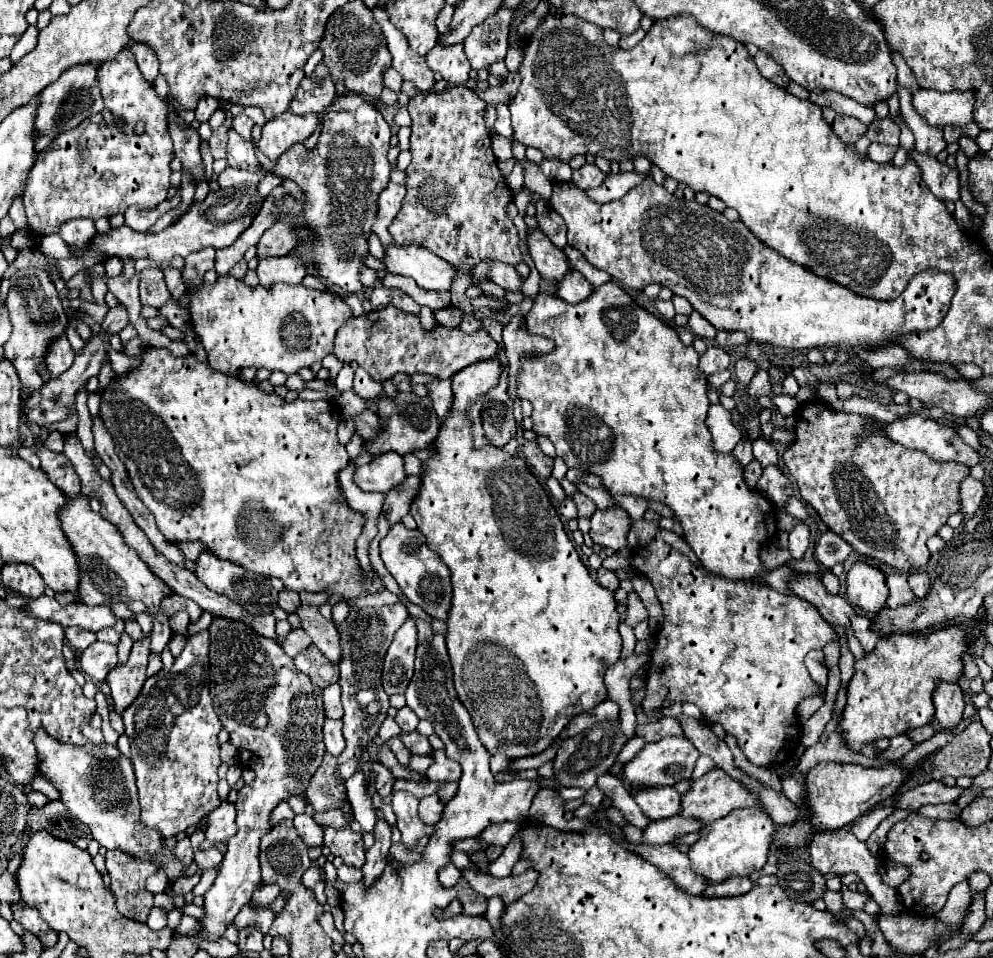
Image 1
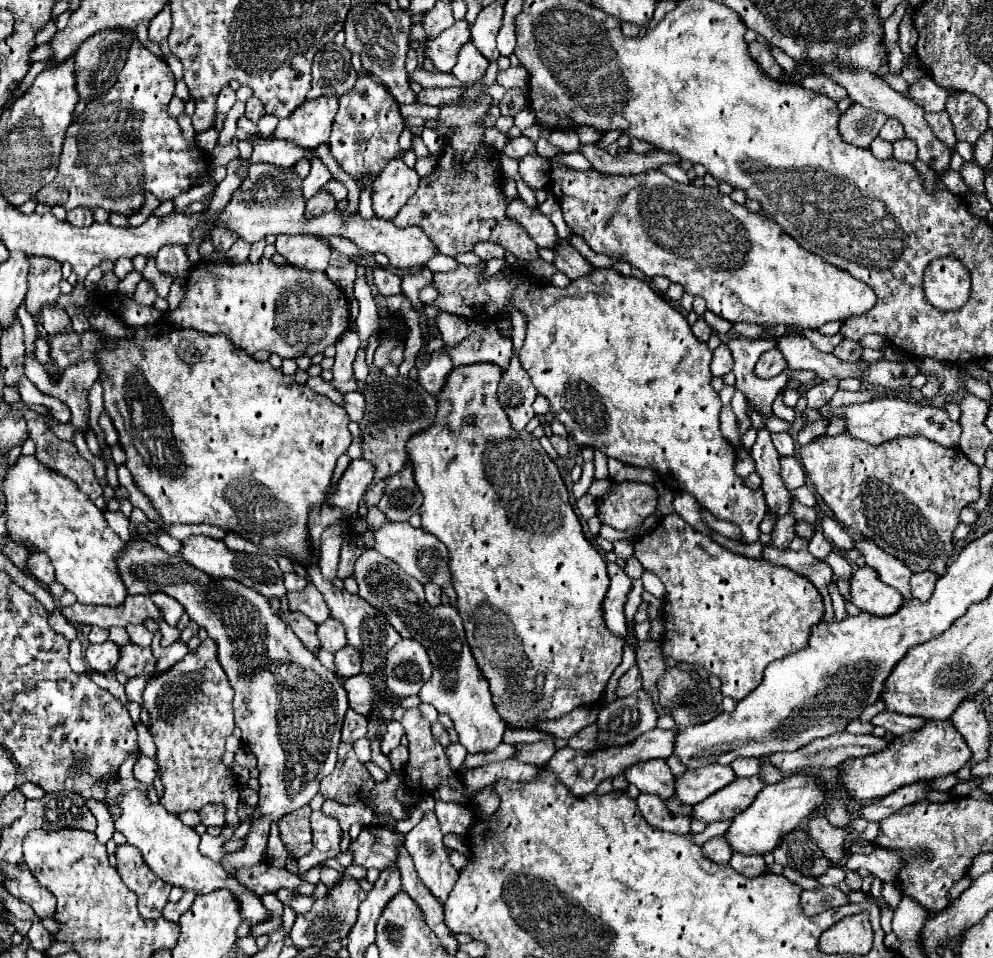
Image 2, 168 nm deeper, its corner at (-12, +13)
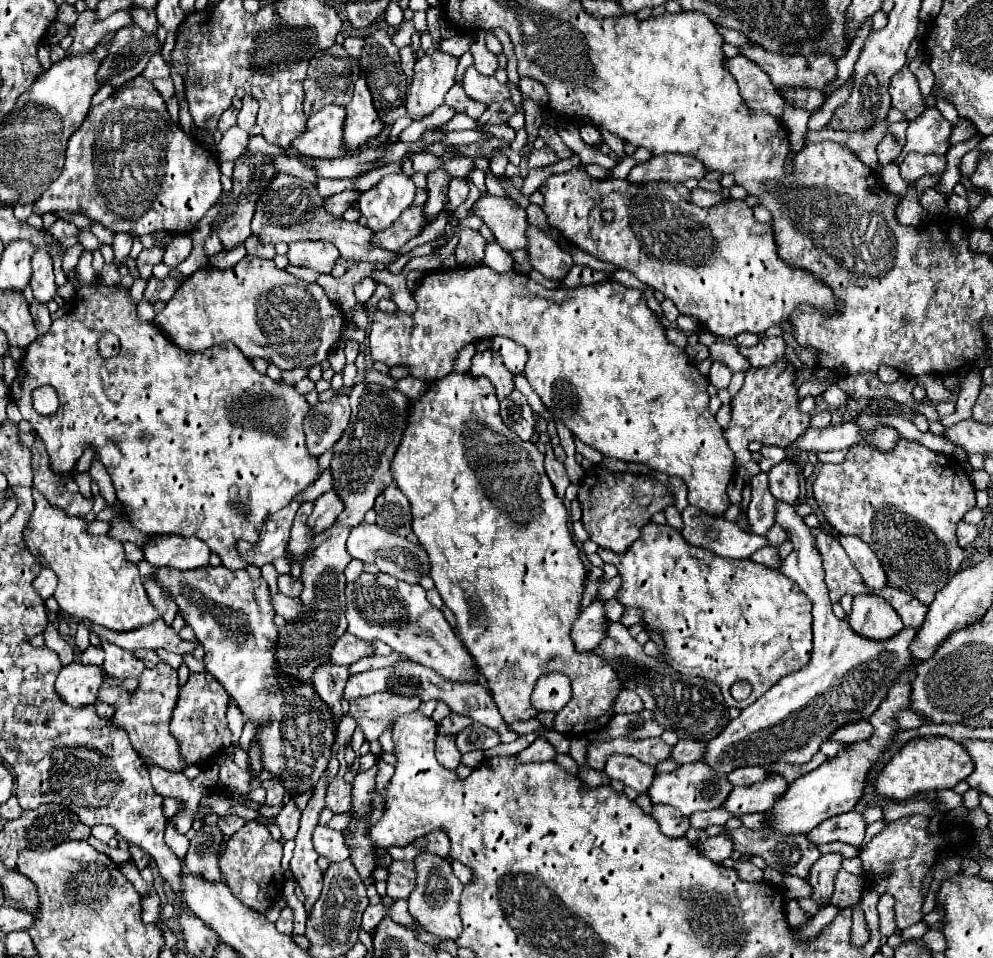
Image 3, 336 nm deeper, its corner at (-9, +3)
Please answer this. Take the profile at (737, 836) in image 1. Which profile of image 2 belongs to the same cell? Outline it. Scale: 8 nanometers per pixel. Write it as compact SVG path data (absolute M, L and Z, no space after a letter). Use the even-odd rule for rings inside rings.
M794 774L790 778L784 778L784 782L764 786L756 800L740 812L730 828L724 832L724 838L728 840L730 848L740 854L766 854L772 852L778 842L782 840L784 834L792 832L802 820L808 818L818 806L824 804L824 788L818 784L820 780L814 776L804 776L804 774Z

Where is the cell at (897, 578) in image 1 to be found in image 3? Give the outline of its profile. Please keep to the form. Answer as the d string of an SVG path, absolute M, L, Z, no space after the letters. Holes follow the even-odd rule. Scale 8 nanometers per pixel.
M839 536L839 542L869 588L883 588L887 584L881 562L873 554L869 544L865 544L861 538L855 536Z

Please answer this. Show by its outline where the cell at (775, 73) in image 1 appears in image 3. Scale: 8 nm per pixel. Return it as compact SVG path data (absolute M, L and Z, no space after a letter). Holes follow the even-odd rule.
M739 54L735 58L725 58L723 66L735 78L735 82L739 86L739 94L743 96L745 104L751 110L757 110L757 112L765 110L771 116L775 116L777 120L781 120L783 98L773 88L769 76L765 72L761 72L761 68L757 68L757 64L753 64L751 60L747 60L745 56Z

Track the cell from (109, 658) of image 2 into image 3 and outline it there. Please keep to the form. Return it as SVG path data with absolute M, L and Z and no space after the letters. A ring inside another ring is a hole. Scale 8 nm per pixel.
M73 662L61 668L55 682L55 692L73 708L91 706L97 702L97 692L103 684L103 678L105 674L101 672L101 668Z

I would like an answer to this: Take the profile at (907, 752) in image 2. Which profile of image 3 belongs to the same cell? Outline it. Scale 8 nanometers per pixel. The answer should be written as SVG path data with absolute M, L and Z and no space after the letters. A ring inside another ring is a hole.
M925 736L915 738L905 744L905 748L891 758L891 762L879 772L875 786L879 796L889 800L907 800L917 792L953 788L957 782L965 780L975 770L969 752L955 740L945 736Z

